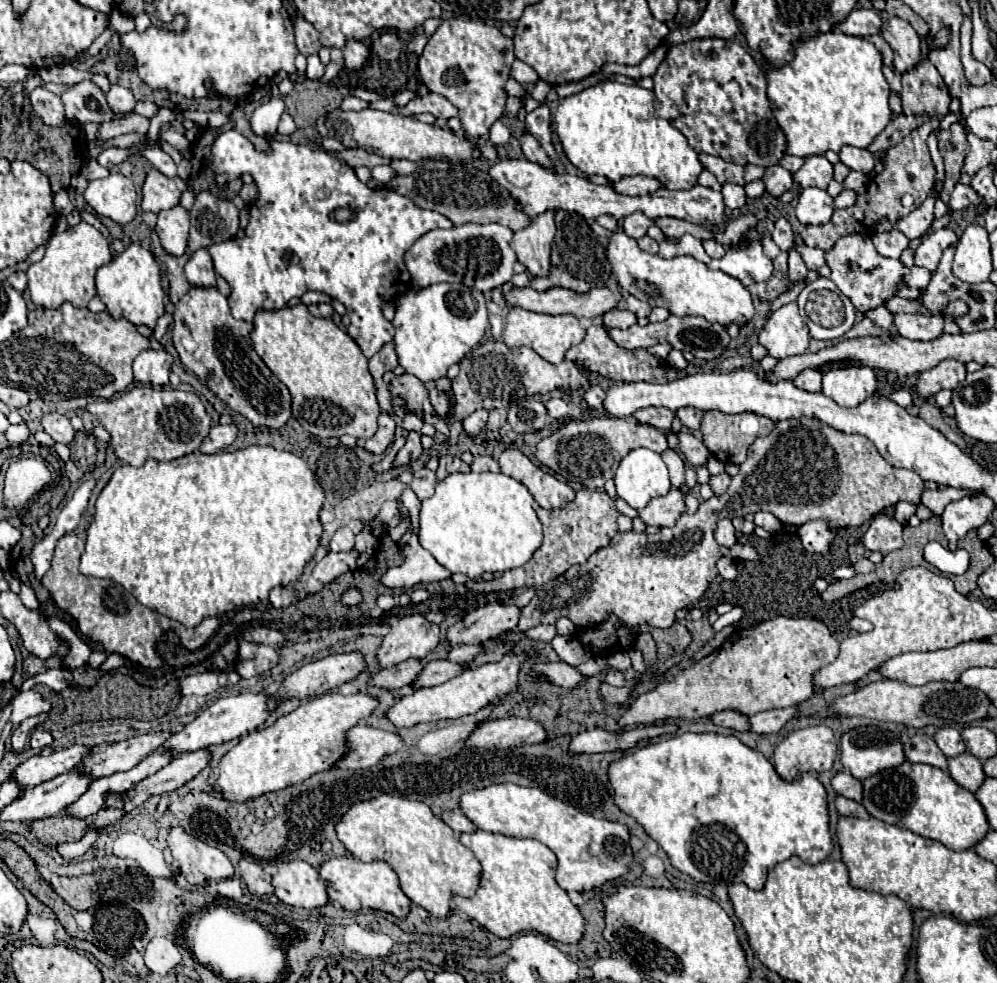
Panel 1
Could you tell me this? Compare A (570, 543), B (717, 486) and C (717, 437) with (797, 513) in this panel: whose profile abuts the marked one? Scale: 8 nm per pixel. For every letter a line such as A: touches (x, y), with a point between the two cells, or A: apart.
A: touches (579, 563)
B: touches (726, 490)
C: touches (755, 439)

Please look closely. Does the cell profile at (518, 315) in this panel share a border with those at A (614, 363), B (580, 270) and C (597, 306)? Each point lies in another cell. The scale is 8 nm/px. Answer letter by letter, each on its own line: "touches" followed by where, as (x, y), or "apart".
A: touches (577, 343)
B: apart
C: touches (547, 314)

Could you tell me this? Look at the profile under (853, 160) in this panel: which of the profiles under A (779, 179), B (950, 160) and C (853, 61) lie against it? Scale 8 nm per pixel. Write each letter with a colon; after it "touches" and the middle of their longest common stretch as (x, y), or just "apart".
A: apart
B: apart
C: touches (851, 146)

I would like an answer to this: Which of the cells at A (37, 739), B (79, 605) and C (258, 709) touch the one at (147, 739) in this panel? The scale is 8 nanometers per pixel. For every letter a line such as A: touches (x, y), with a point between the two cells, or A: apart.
A: apart
B: apart
C: touches (165, 739)

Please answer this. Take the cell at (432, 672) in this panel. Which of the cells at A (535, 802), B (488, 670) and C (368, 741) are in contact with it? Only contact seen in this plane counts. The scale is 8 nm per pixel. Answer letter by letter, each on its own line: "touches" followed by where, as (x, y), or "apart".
A: apart
B: touches (441, 683)
C: apart

